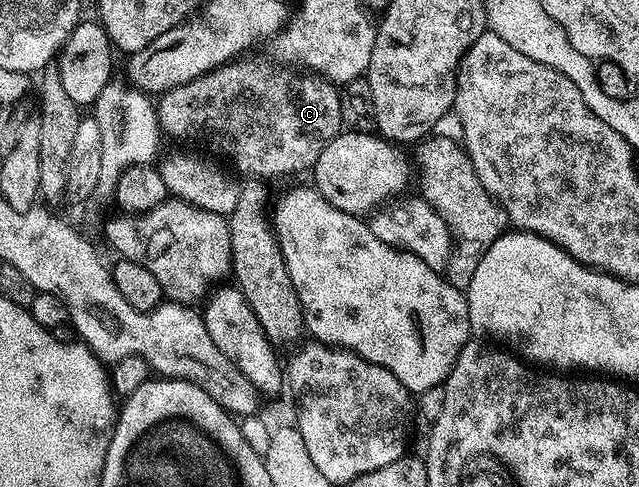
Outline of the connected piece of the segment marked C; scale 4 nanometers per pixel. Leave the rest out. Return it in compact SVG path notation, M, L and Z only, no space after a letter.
M239 57L226 63L223 67L218 67L206 75L196 77L188 85L180 85L171 91L163 91L157 96L156 106L158 108L158 125L162 128L163 136L167 140L175 139L178 143L191 143L199 152L207 156L219 155L222 159L227 159L236 170L242 175L247 175L250 181L271 181L270 179L282 179L285 175L298 175L301 171L309 172L320 161L320 153L324 153L324 147L328 141L332 141L344 130L344 120L342 118L342 97L339 88L330 80L325 79L309 69L299 69L297 66L285 67L282 63L273 63L270 59L250 59L251 57Z

